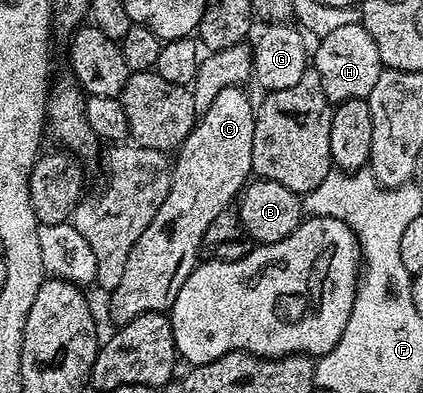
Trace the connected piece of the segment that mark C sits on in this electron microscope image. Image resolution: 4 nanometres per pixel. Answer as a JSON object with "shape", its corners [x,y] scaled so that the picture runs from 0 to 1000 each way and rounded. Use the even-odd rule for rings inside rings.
{"shape":[[[572,219],[522,229],[511,249],[504,249],[487,285],[475,288],[444,351],[418,379],[421,399],[414,394],[407,407],[397,504],[388,504],[388,524],[369,534],[369,555],[359,555],[350,585],[331,595],[322,626],[312,626],[312,646],[303,646],[303,669],[293,700],[284,707],[284,728],[274,728],[270,740],[258,746],[260,804],[272,814],[272,827],[293,827],[331,799],[400,796],[407,768],[416,768],[416,748],[426,748],[426,728],[444,718],[444,697],[454,697],[454,687],[473,667],[478,608],[492,575],[522,537],[546,527],[548,511],[593,455],[605,265],[603,257],[591,257],[591,244],[579,229]]]}

